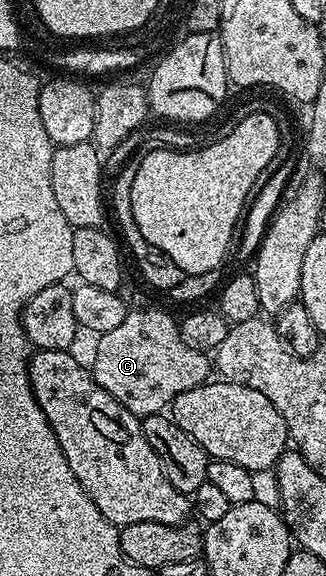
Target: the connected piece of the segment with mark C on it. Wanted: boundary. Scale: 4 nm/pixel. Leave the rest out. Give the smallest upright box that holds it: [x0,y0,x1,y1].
[90,308,214,419]

